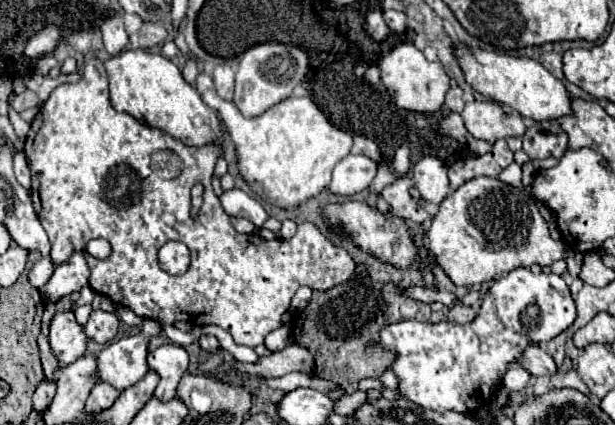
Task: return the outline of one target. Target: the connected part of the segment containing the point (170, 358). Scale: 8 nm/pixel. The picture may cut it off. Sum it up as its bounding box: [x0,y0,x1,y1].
[148,345,188,401]

